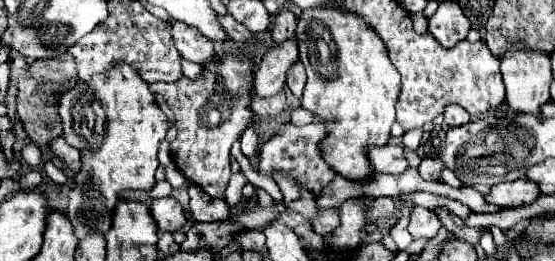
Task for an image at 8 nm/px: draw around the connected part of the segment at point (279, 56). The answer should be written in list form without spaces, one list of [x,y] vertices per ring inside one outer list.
[[[296,41],[282,43],[282,45],[276,45],[276,47],[268,49],[268,53],[262,57],[262,63],[256,71],[252,93],[256,97],[268,99],[268,97],[274,97],[280,91],[284,91],[286,71],[294,65],[296,59],[298,59]]]

